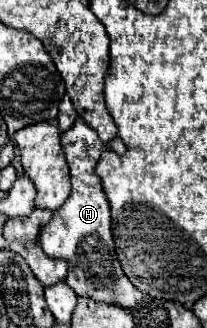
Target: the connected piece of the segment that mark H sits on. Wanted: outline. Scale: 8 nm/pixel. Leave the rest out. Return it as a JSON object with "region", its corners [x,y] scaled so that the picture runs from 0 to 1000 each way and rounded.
{"region":[[[372,360],[362,378],[295,409],[295,445],[304,445],[304,463],[314,463],[314,482],[324,482],[324,500],[333,500],[333,518],[343,518],[343,591],[333,604],[314,610],[314,622],[256,646],[256,665],[246,677],[208,695],[198,720],[188,720],[188,744],[208,756],[208,768],[246,787],[304,787],[324,793],[333,805],[333,835],[314,848],[314,860],[362,884],[372,902],[401,902],[401,909],[440,909],[459,921],[498,921],[498,927],[565,927],[565,933],[594,933],[604,945],[643,951],[662,921],[700,909],[691,890],[671,890],[594,835],[594,817],[575,805],[575,787],[556,774],[556,750],[546,750],[546,713],[536,713],[536,652],[531,628],[507,591],[498,591],[498,567],[478,555],[478,543],[459,537],[459,500],[478,494],[488,482],[488,463],[498,457],[546,457],[556,470],[594,476],[604,470],[604,439],[585,421],[546,421],[527,439],[498,439],[469,415],[459,415],[459,396],[440,396],[401,360]]]}

